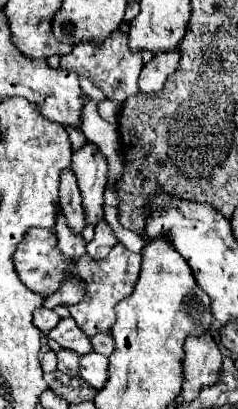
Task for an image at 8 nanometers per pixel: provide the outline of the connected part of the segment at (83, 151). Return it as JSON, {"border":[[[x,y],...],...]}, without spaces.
{"border":[[[85,143],[73,151],[71,169],[77,175],[83,195],[83,207],[87,223],[97,223],[103,217],[103,191],[107,185],[107,159],[101,155],[95,143]]]}

